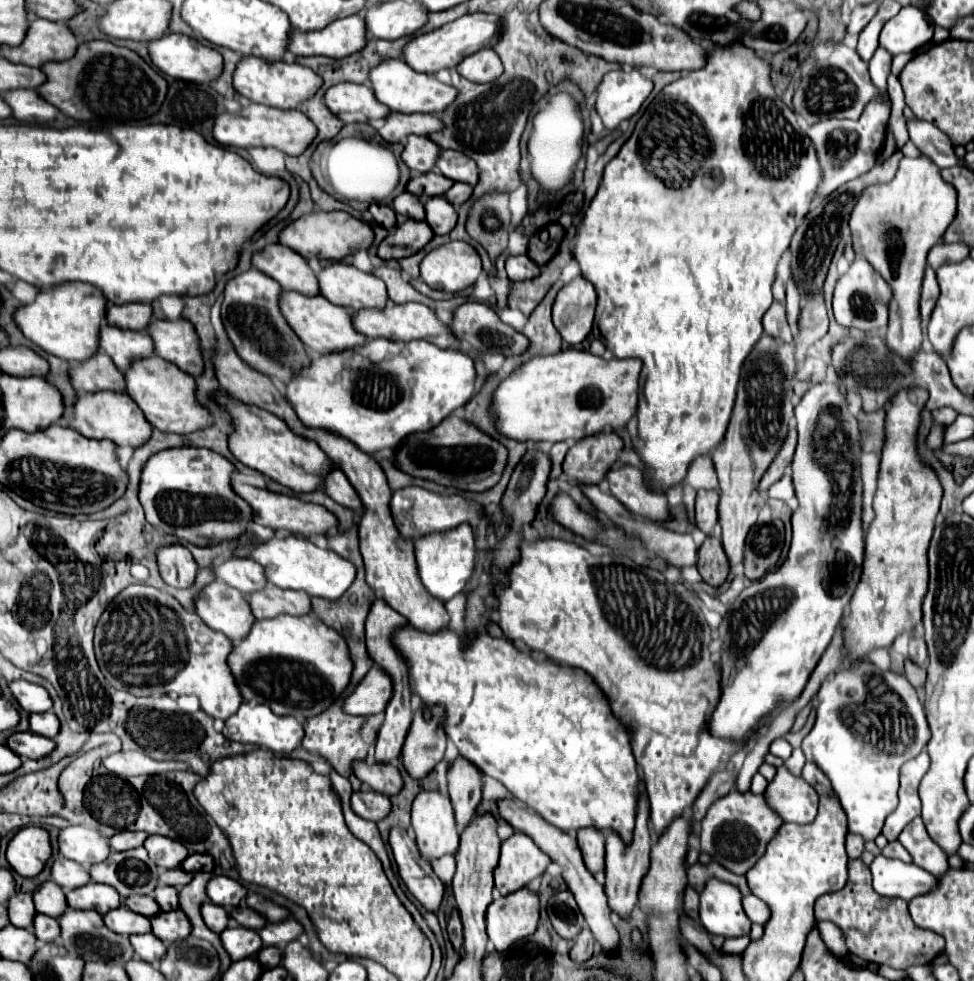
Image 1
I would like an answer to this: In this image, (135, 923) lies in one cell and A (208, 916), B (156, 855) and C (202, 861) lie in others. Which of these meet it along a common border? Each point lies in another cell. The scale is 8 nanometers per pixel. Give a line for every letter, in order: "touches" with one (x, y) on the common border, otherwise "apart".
A: apart
B: apart
C: apart

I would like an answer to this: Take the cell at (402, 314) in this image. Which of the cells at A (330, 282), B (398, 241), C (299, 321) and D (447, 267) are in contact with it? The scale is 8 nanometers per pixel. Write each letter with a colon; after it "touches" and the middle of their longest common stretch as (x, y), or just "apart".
A: touches (370, 307)
B: apart
C: touches (353, 327)
D: apart

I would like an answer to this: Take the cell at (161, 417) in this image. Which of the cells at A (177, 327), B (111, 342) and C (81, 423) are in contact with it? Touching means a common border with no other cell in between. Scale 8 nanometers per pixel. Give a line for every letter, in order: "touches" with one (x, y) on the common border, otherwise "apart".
A: touches (174, 364)
B: touches (136, 359)
C: touches (139, 408)

